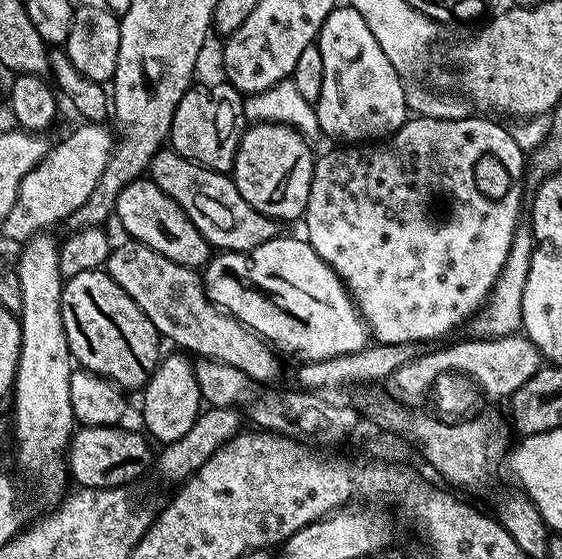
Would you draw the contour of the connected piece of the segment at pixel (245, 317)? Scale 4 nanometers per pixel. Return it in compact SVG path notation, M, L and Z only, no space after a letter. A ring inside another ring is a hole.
M277 236L270 239L266 244L258 244L258 248L254 248L250 252L220 252L209 261L208 265L203 267L202 281L204 291L208 293L208 299L212 301L213 306L220 307L225 314L230 314L232 317L239 320L243 326L247 326L256 334L259 334L273 350L281 355L287 356L292 354L292 358L296 364L307 364L317 362L318 360L330 360L334 357L346 356L347 354L358 353L363 350L370 342L370 331L368 323L360 317L360 311L356 308L356 303L353 302L351 294L348 293L344 282L336 275L334 268L330 268L330 264L326 264L326 260L322 260L322 256L318 256L318 252L314 252L314 248L303 237L300 238L283 238Z

